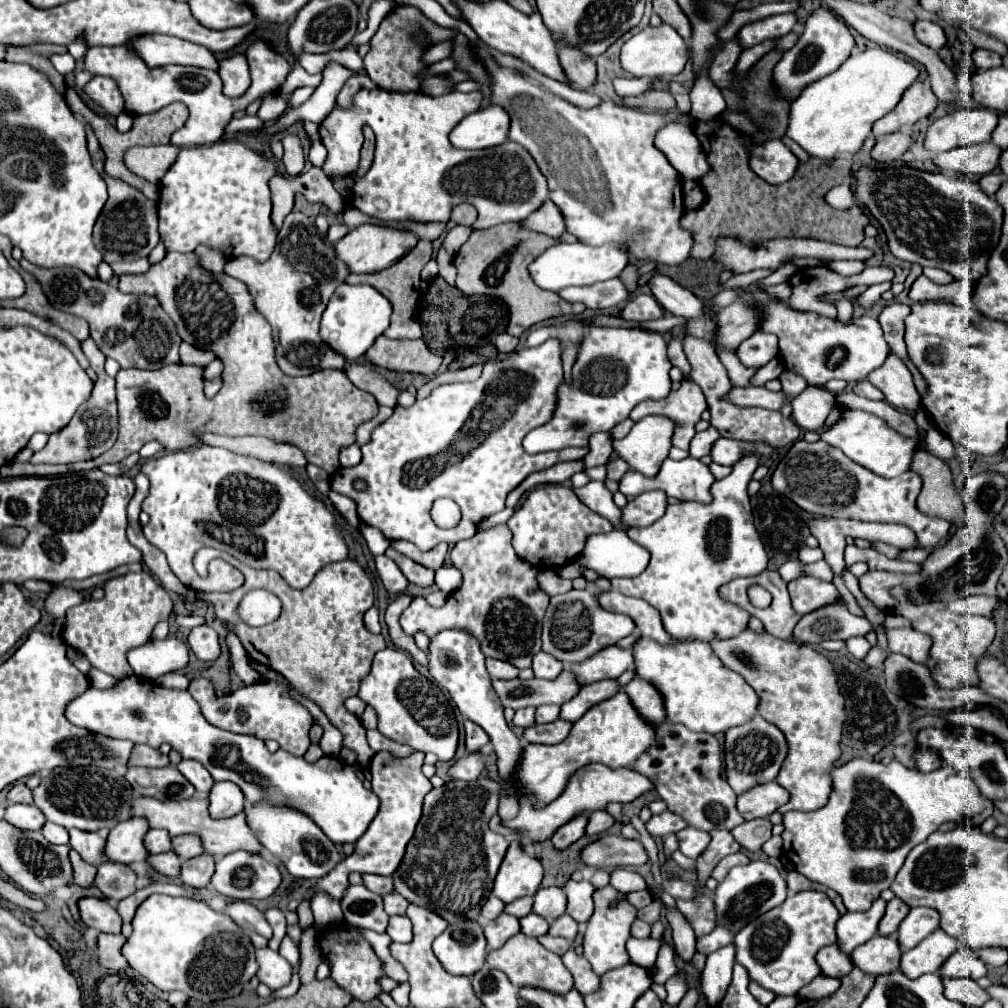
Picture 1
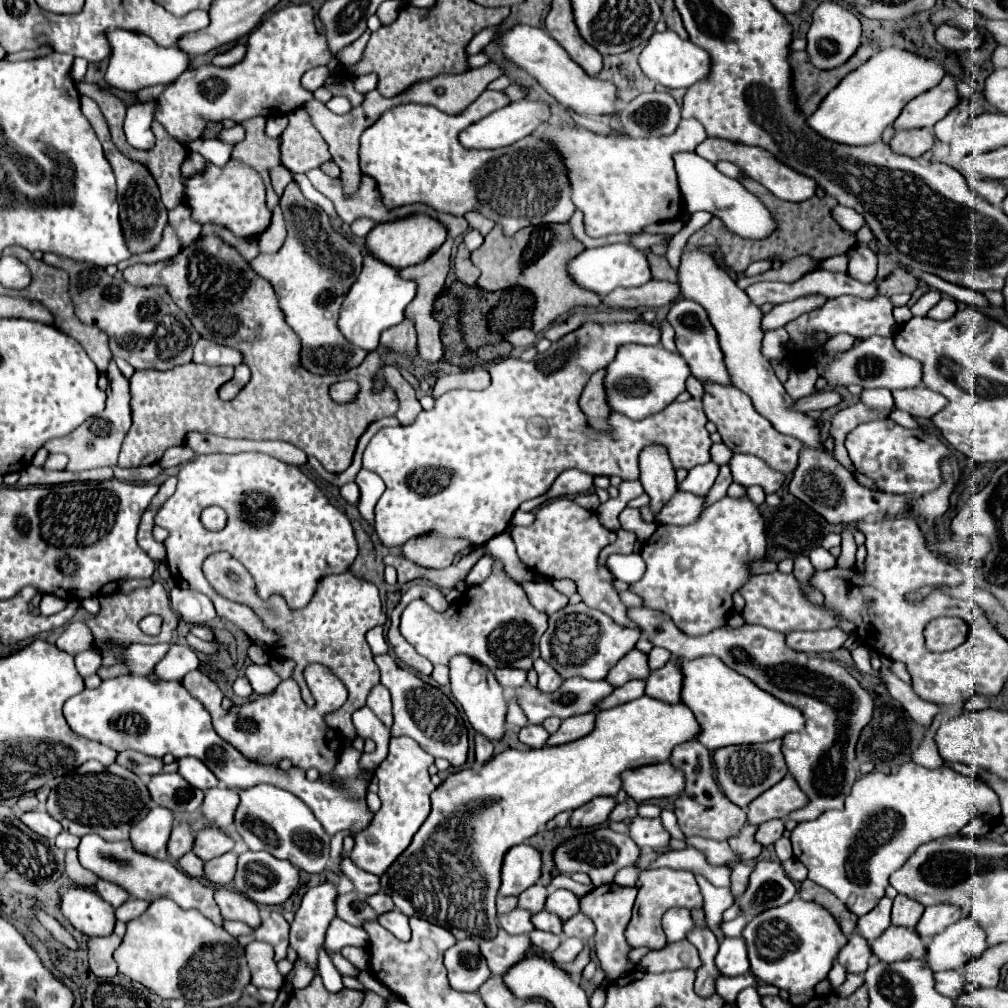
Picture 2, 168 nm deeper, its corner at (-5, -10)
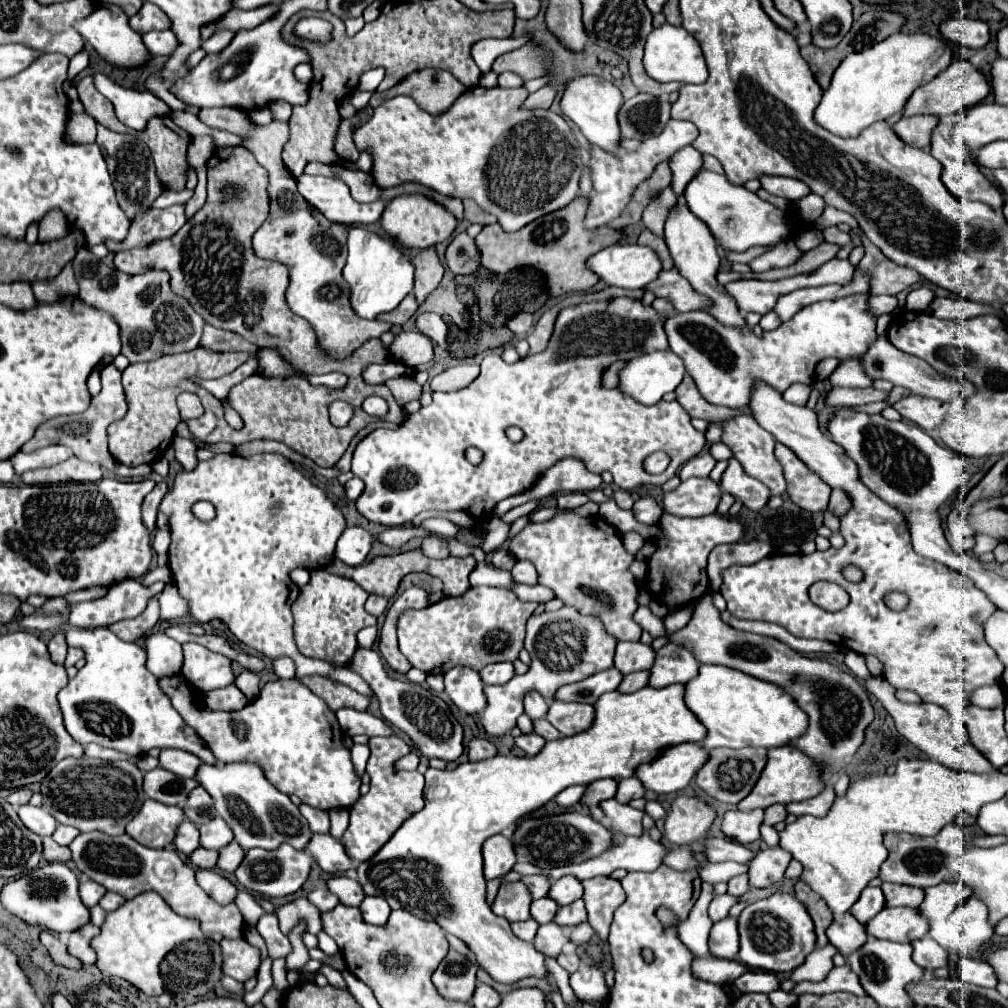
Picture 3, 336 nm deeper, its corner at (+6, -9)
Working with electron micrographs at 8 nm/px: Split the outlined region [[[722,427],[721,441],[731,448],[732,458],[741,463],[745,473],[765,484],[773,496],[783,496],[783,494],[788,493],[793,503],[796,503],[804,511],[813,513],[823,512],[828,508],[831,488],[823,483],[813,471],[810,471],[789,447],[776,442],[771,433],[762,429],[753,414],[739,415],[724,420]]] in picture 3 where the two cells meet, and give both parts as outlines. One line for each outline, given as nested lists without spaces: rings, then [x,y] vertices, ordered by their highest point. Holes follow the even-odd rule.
[[[753,414],[739,415],[724,420],[722,427],[723,437],[721,441],[731,448],[732,458],[741,463],[745,473],[765,484],[773,496],[783,496],[786,493],[786,481],[783,476],[783,469],[774,457],[776,439],[773,435],[758,425]]]
[[[779,442],[775,444],[774,457],[783,469],[786,493],[797,506],[813,513],[828,508],[831,488],[819,476],[801,462],[789,447]]]

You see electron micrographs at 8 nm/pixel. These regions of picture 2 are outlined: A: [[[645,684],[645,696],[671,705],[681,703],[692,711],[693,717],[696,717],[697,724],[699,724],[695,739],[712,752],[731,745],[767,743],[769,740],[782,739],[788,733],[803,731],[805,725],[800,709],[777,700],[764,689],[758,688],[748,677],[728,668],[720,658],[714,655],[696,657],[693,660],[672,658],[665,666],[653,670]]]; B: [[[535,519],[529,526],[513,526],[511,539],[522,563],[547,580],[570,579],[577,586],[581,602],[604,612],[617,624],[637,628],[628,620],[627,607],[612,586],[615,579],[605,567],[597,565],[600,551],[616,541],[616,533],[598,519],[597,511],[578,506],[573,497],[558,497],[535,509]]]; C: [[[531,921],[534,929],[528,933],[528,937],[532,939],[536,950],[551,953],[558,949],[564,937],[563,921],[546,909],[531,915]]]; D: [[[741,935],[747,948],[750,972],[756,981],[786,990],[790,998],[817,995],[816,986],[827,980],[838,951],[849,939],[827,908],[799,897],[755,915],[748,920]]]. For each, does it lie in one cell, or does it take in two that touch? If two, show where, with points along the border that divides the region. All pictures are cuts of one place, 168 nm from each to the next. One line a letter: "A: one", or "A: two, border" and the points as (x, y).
A: two, border (674, 658), (674, 663), (682, 677), (679, 692), (679, 700), (681, 702)
B: one
C: two, border (534, 929), (539, 928), (562, 935)
D: one

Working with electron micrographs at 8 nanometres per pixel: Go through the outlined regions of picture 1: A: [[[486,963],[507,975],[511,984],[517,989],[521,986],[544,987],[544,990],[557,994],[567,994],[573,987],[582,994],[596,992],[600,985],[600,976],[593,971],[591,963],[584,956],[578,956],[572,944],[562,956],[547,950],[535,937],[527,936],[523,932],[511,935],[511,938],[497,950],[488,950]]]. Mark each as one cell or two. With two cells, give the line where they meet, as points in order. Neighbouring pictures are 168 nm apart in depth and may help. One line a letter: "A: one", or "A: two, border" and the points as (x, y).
A: two, border (561, 956), (562, 963), (572, 976), (574, 986)

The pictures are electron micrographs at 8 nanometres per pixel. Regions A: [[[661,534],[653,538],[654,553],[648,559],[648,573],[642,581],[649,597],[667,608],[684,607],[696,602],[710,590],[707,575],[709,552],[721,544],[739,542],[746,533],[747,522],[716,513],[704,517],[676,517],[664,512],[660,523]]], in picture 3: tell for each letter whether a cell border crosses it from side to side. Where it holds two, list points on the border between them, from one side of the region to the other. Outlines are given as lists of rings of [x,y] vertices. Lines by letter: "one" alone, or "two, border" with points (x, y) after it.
A: one

